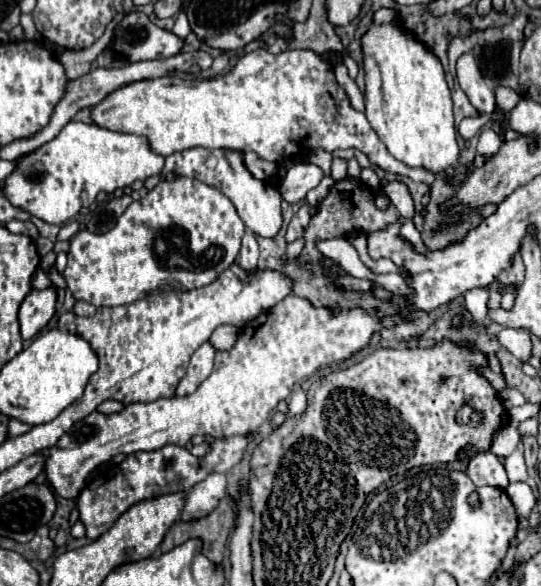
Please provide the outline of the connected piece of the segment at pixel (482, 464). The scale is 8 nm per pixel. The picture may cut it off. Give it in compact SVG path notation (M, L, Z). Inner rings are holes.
M481 452L475 458L471 458L467 476L473 480L475 486L495 486L495 488L507 488L507 472L501 460L491 452Z

